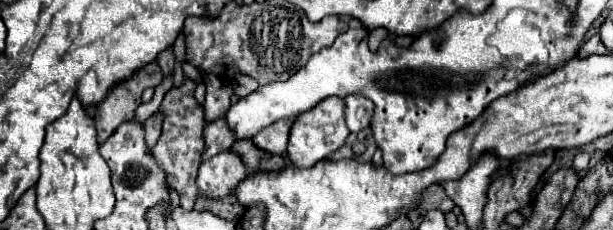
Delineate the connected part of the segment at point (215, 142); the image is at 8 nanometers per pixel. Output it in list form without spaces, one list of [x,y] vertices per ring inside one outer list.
[[[219,118],[217,122],[209,122],[205,128],[205,152],[203,152],[203,160],[211,158],[223,150],[229,150],[235,142],[233,138],[233,130],[229,130],[229,126],[225,126],[225,118]]]

